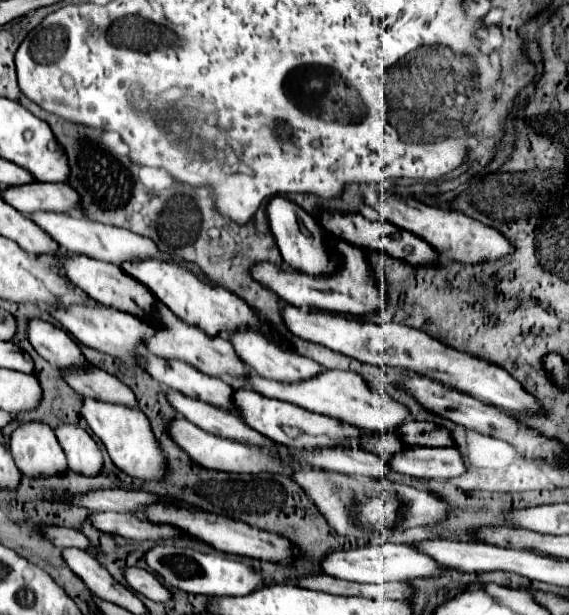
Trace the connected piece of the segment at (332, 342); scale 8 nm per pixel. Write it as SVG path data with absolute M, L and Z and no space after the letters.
M285 305L283 319L289 331L301 339L321 343L333 351L339 351L343 355L349 355L353 359L359 359L361 363L381 365L381 367L397 367L407 373L419 373L425 377L431 377L451 389L457 389L465 395L479 397L481 401L505 409L505 411L517 411L517 413L529 413L529 415L543 415L543 407L539 401L529 395L523 385L513 379L507 371L501 367L487 363L483 359L477 359L473 355L461 353L453 347L447 347L439 343L437 339L429 337L423 331L417 331L413 327L397 325L397 323L363 323L357 319L349 319L335 313L305 313L293 305Z

